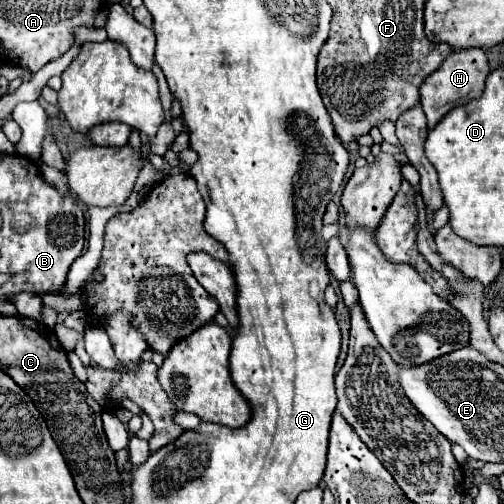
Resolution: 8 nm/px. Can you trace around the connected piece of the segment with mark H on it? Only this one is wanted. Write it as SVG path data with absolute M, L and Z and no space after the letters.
M459 49L459 51L453 51L441 63L441 67L435 73L431 73L429 79L425 79L423 87L419 89L421 107L423 107L423 111L427 115L427 127L433 129L457 105L465 105L465 103L481 97L489 71L491 71L489 61L487 61L487 55L485 55L483 49Z

